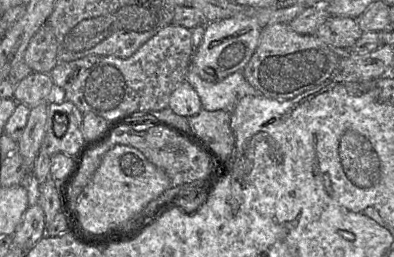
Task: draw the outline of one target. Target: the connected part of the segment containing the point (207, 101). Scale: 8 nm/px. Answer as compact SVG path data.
M189 66L186 81L198 93L202 108L206 111L224 110L231 113L243 97L262 95L246 80L242 71L234 72L223 80L212 83L203 80L190 70Z

